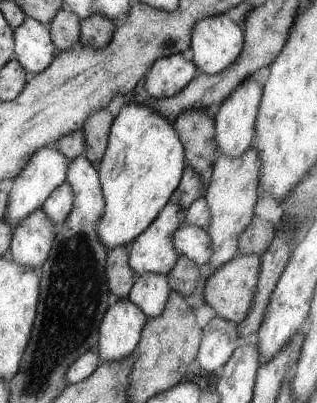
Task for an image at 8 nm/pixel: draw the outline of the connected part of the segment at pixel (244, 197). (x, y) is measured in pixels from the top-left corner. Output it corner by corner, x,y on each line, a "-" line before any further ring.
255,147
248,148
241,156
222,154
212,168
211,180
207,184
204,197
211,211
209,234
212,236
214,252
210,262
201,269
200,288
204,287
209,275
228,263
237,254
241,233
251,224
253,208
259,200
259,181
262,162

